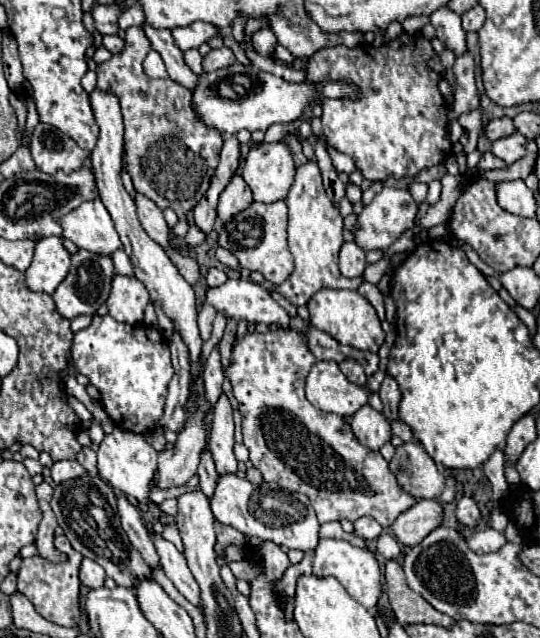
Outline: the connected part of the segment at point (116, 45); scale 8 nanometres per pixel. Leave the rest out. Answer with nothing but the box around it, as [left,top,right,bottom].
[103,35,123,53]

